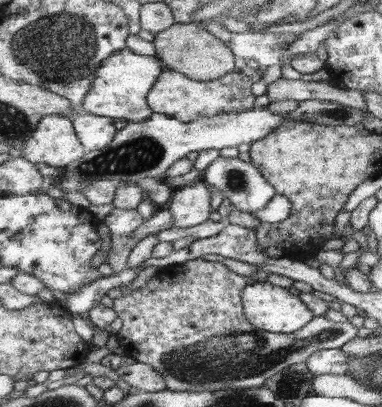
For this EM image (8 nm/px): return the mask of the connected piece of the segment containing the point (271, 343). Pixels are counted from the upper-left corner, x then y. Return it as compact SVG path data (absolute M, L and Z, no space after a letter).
M195 259L184 264L169 266L152 277L144 286L126 296L114 299L114 309L123 321L116 333L124 353L140 363L147 363L164 375L167 388L174 391L220 391L222 389L259 388L294 363L302 363L322 349L340 349L358 335L358 328L349 322L334 322L326 316L316 316L300 331L275 334L258 329L248 321L243 306L243 291L250 284L247 276L240 275L218 261Z

